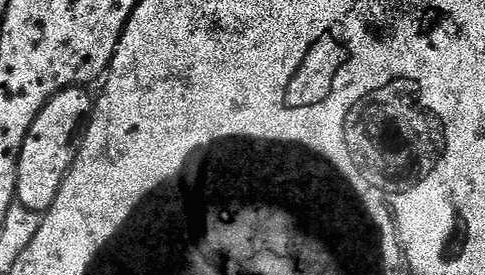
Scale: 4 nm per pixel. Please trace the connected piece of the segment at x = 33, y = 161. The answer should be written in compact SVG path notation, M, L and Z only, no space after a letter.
M78 86L55 94L55 98L51 98L51 102L39 110L39 118L31 122L31 130L27 130L27 138L19 154L17 171L16 203L22 204L27 210L44 214L55 202L75 159L75 141L93 111L95 100L92 95L89 97L89 91L88 87Z

